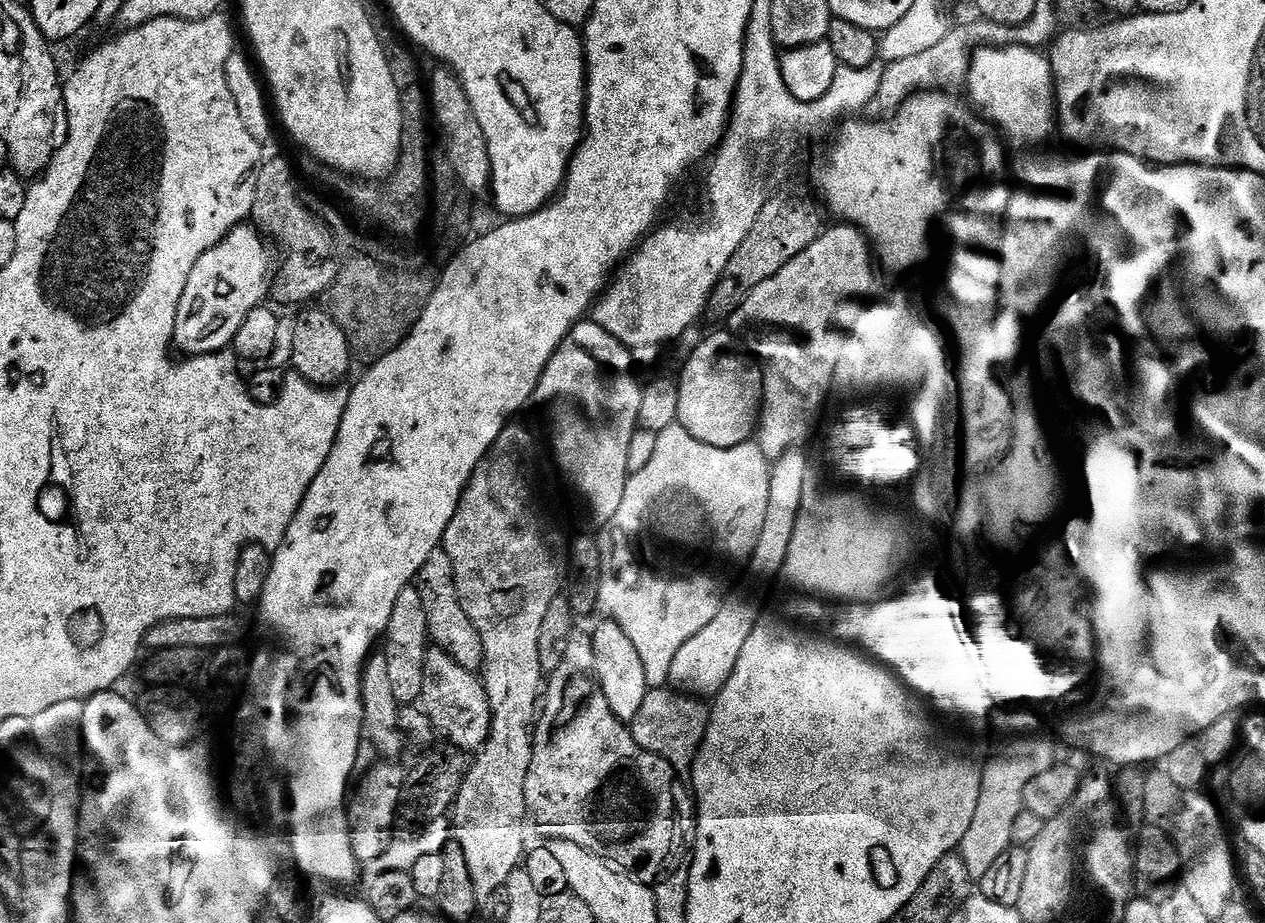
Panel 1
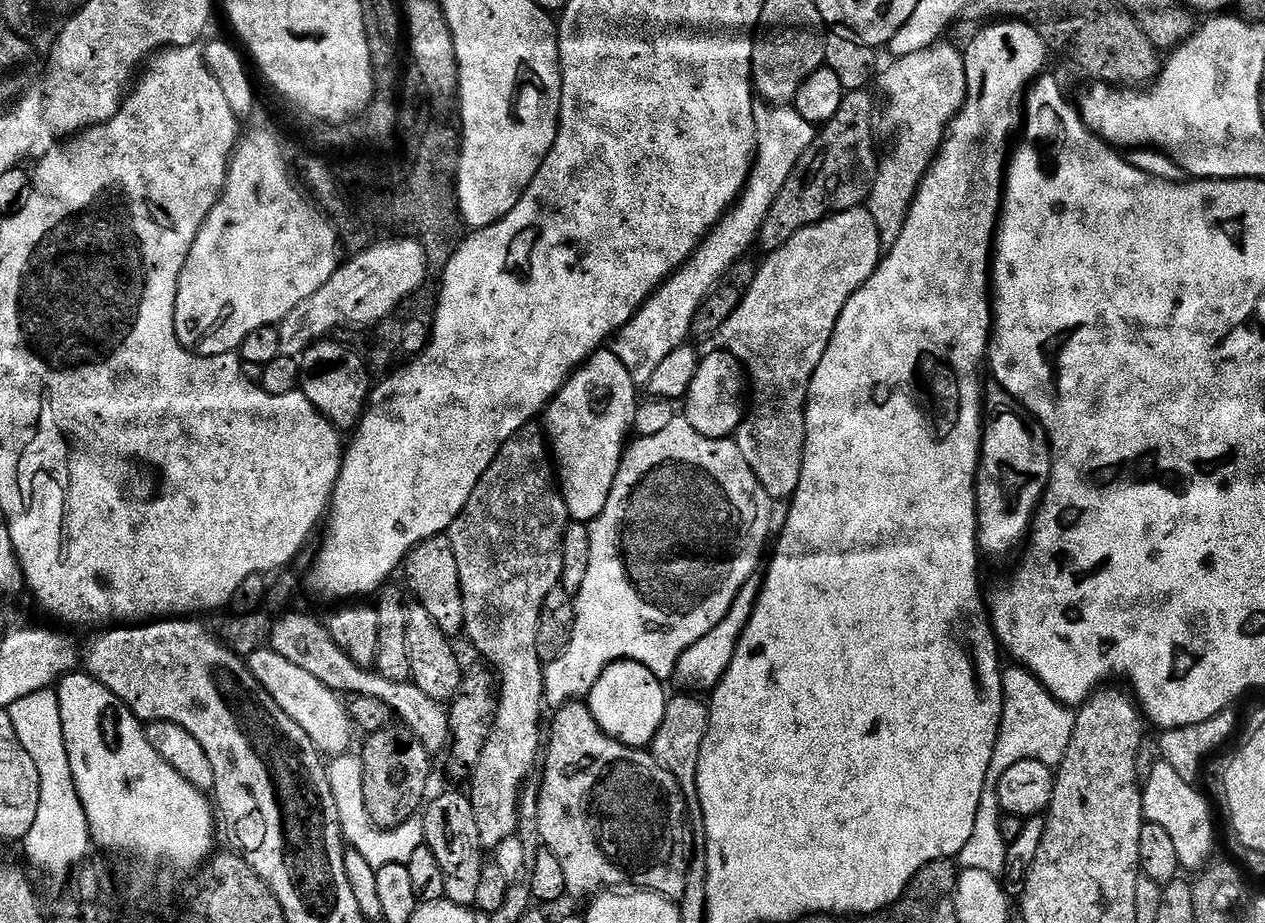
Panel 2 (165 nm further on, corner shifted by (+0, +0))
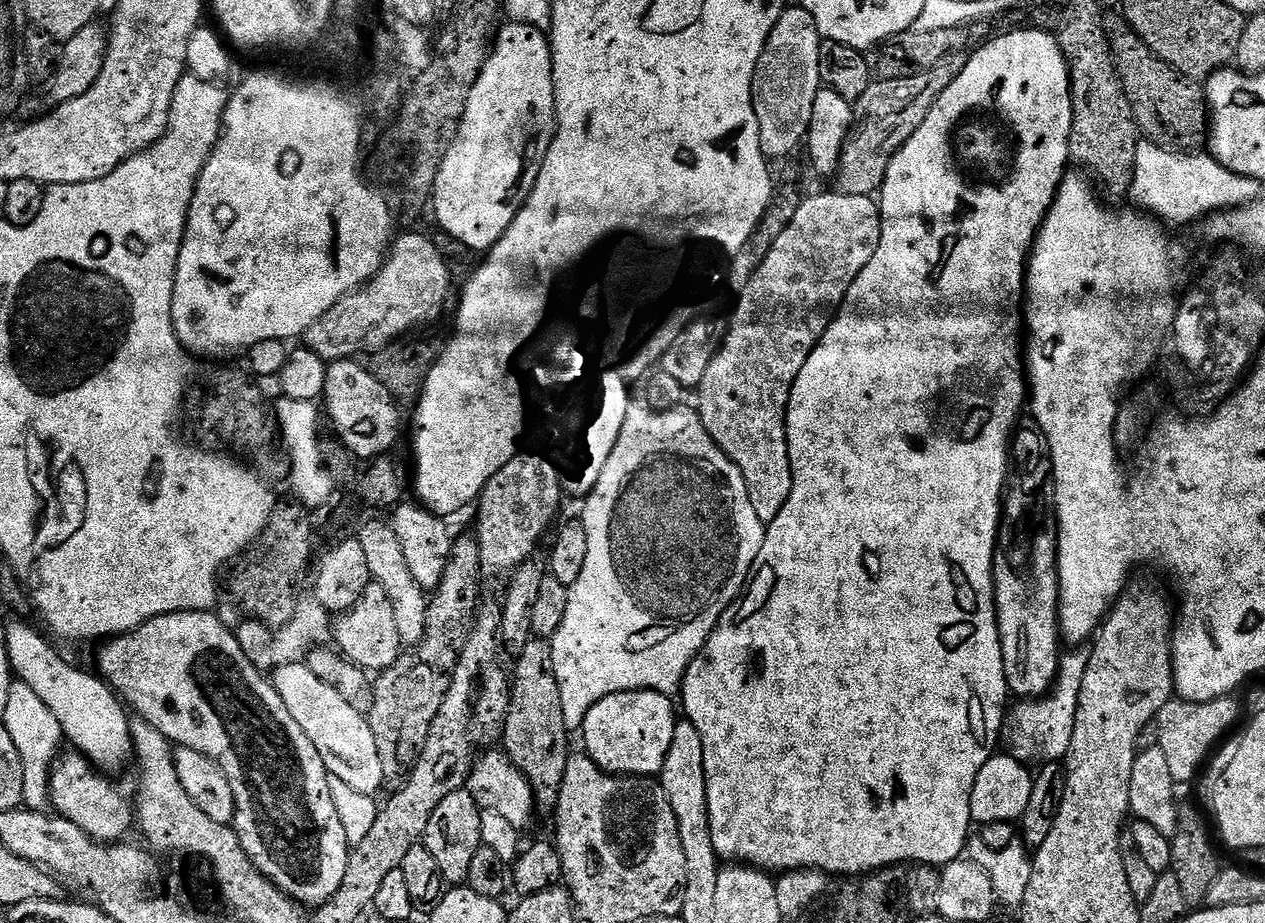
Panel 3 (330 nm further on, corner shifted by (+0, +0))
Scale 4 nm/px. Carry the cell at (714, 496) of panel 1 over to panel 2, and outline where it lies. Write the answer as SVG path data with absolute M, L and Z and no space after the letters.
M677 418L674 422L670 422L670 426L666 426L666 430L661 430L659 434L641 436L633 439L631 443L625 447L624 457L620 459L620 469L614 478L614 490L610 490L610 498L606 498L606 510L602 510L602 514L598 514L598 518L592 521L588 529L588 533L590 534L590 570L586 570L586 582L582 582L582 590L575 593L574 596L576 602L574 638L570 638L570 646L566 646L566 654L562 654L562 658L558 658L544 669L545 705L547 705L549 709L552 707L552 710L559 710L563 708L564 705L573 703L574 698L587 697L588 691L594 686L594 682L600 680L600 675L604 673L606 666L610 666L619 660L633 660L642 666L646 666L646 670L650 670L650 674L657 676L661 682L671 681L676 675L676 663L682 658L682 654L686 654L686 650L690 650L690 646L694 646L694 642L698 642L700 638L706 638L706 634L710 634L710 630L714 630L714 626L718 626L718 622L722 622L722 618L726 618L726 610L730 610L734 598L738 598L738 590L742 590L742 586L746 586L746 582L753 579L756 571L758 571L757 573L761 571L760 559L764 556L764 547L767 546L768 535L772 532L772 508L774 508L774 501L766 494L766 490L762 490L758 478L754 478L754 470L750 470L750 466L746 466L746 458L742 458L742 450L738 450L735 439L725 438L715 440L714 438L706 438L702 434L698 434L698 430L694 430L694 426L690 426L690 422L687 418Z

